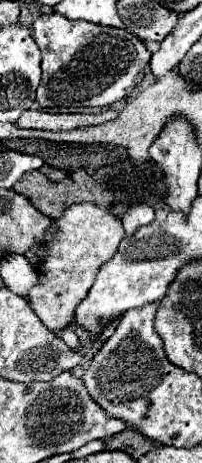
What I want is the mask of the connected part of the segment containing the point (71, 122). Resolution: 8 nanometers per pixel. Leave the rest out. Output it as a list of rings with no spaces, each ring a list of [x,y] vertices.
[[[25,111],[17,127],[21,129],[43,129],[43,131],[71,131],[71,129],[81,129],[81,127],[91,127],[91,125],[101,125],[117,117],[117,111],[103,111],[95,115],[53,115],[47,111]]]

